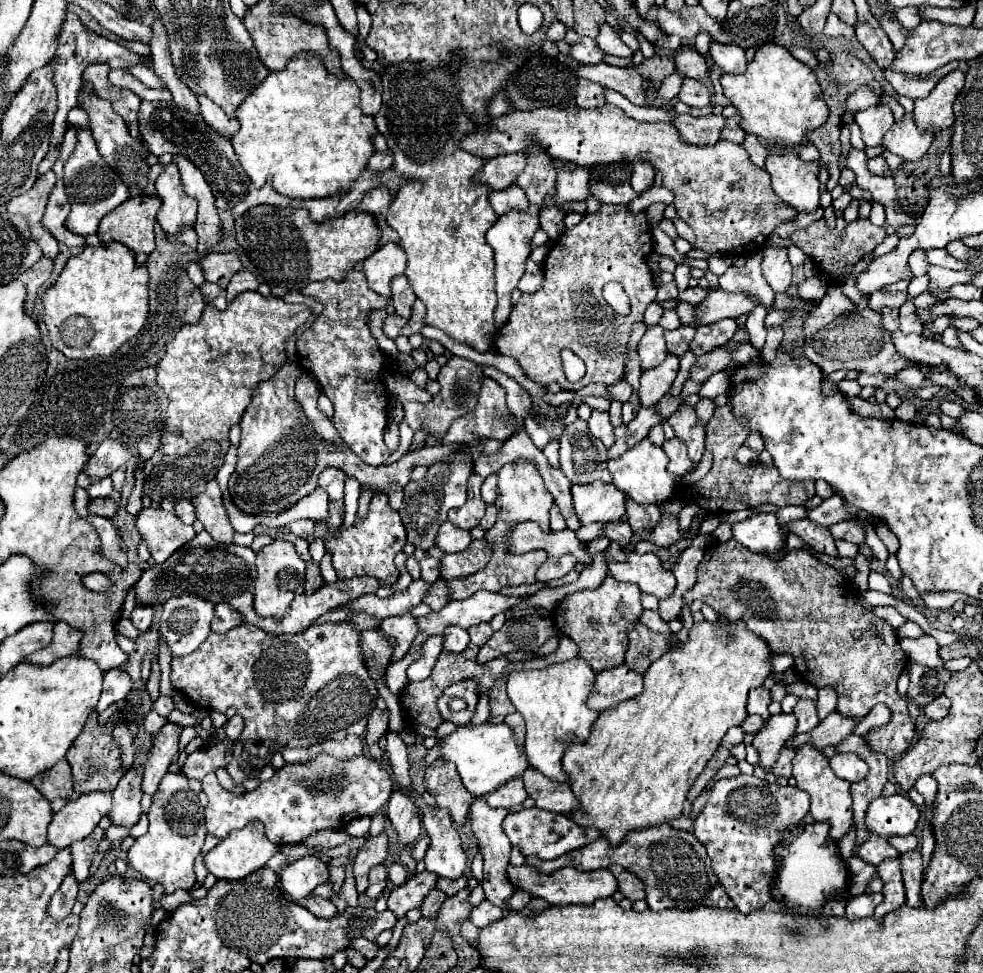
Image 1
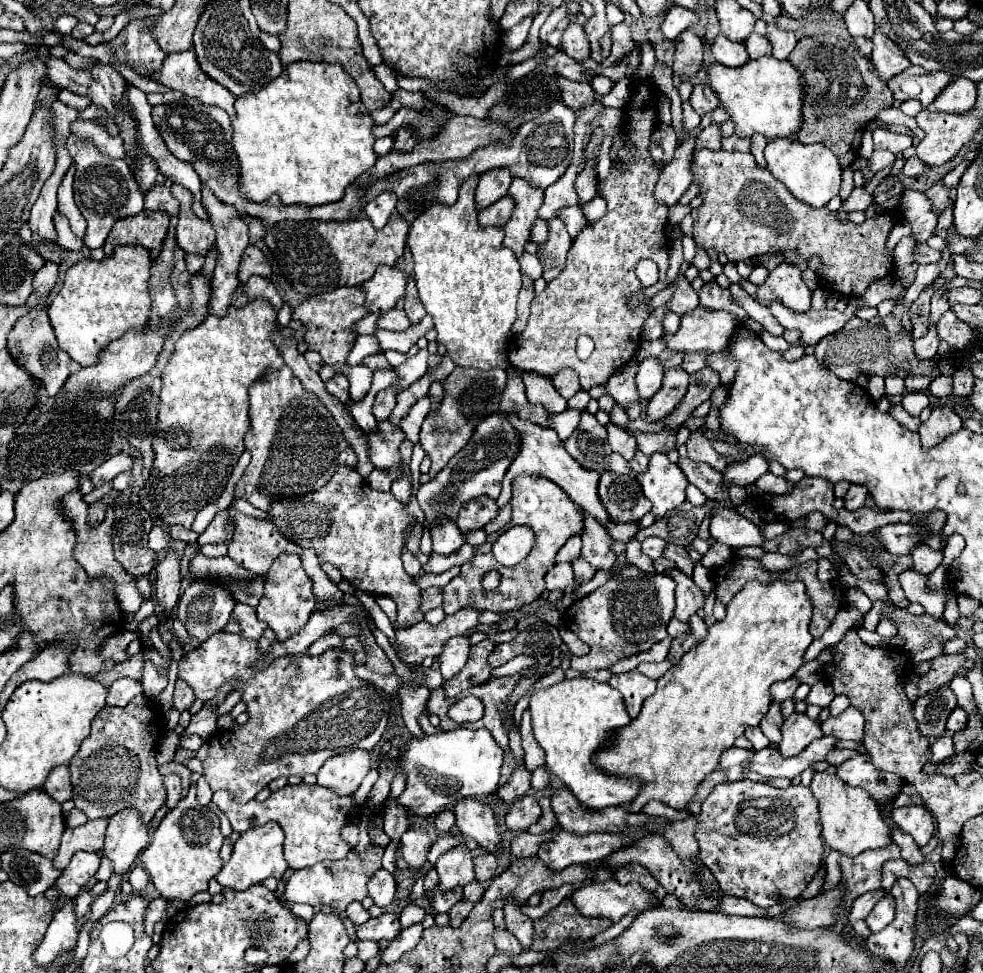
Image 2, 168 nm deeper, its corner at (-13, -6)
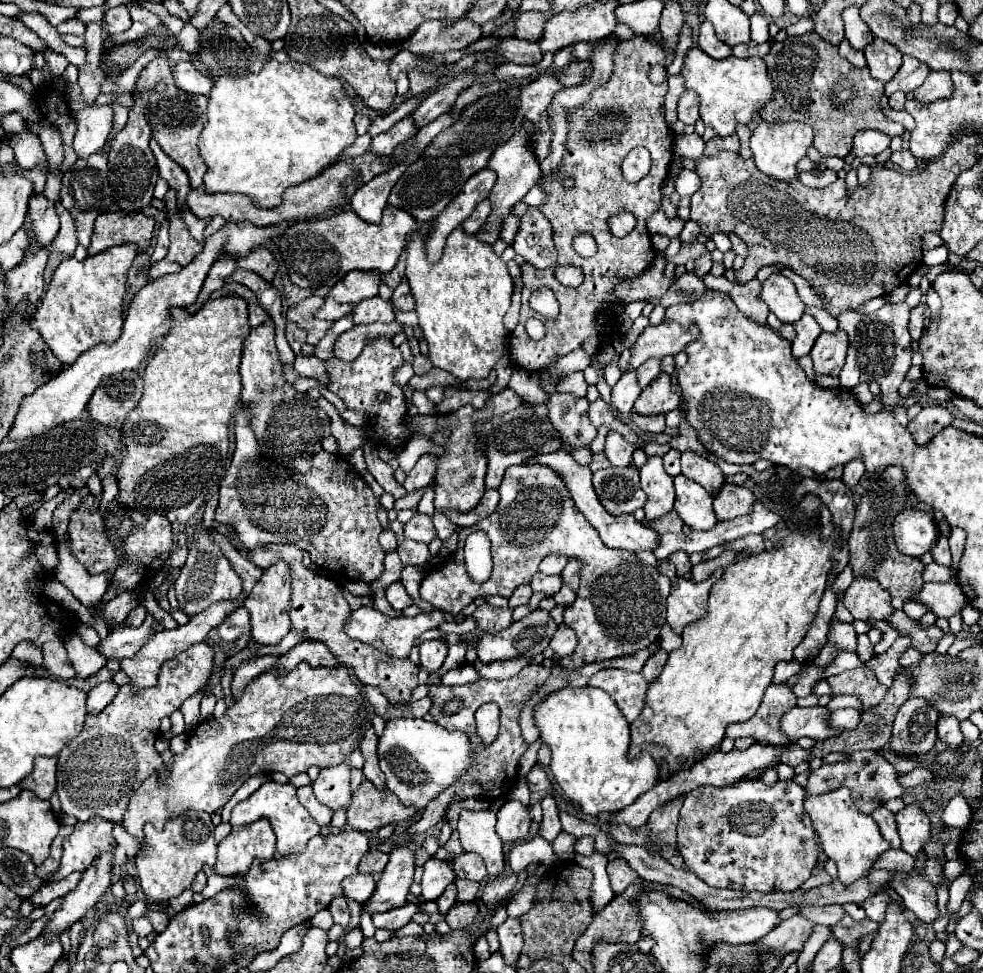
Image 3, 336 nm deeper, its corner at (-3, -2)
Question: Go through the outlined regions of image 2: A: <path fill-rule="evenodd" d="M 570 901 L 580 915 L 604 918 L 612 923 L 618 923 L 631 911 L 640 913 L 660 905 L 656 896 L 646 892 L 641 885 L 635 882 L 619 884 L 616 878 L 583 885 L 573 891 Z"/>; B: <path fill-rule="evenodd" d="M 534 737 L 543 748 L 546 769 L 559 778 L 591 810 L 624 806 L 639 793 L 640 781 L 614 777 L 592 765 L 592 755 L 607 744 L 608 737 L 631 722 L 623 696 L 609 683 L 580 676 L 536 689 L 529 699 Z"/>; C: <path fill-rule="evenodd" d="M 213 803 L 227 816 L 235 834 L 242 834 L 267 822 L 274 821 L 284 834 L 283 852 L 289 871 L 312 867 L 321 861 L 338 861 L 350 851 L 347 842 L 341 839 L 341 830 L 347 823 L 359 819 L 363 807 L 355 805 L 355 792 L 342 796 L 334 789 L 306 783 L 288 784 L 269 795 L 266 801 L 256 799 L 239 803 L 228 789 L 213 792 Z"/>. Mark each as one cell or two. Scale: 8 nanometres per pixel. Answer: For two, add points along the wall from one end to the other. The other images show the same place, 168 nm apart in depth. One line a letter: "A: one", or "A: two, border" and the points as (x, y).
A: one
B: one
C: one

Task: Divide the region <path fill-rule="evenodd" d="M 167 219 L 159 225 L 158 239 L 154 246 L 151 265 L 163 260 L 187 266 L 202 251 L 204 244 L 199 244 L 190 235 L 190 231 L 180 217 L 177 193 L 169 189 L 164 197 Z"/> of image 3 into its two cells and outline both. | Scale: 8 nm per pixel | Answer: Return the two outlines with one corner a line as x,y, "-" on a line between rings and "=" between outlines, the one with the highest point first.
169,189
165,194
164,206
168,220
168,235
170,237
168,252
164,258
166,261
187,266
202,251
204,244
199,244
190,235
187,225
180,217
177,193
173,189
=
163,220
161,225
159,225
159,232
158,232
158,239
154,246
154,251
151,258
151,265
155,264
156,261
163,260
164,257
167,255
169,244
170,244
170,237
168,235
168,220

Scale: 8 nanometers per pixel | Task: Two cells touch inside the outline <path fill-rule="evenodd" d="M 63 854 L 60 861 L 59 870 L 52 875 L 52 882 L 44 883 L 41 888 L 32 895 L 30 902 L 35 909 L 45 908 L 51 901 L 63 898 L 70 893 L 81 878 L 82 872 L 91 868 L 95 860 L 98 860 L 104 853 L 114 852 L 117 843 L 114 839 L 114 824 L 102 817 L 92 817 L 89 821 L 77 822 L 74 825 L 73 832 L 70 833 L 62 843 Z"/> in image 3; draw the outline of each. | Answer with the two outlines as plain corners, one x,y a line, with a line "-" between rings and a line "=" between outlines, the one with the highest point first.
102,817
77,822
73,832
62,843
63,854
59,870
52,875
52,881
61,880
70,873
85,872
104,853
114,852
114,824
=
82,872
70,873
67,877
64,877
61,880
55,880
49,883
44,883
41,888
32,895
30,902
35,909
45,908
51,901
55,899
63,898
64,895
70,893
77,883
79,878
81,878

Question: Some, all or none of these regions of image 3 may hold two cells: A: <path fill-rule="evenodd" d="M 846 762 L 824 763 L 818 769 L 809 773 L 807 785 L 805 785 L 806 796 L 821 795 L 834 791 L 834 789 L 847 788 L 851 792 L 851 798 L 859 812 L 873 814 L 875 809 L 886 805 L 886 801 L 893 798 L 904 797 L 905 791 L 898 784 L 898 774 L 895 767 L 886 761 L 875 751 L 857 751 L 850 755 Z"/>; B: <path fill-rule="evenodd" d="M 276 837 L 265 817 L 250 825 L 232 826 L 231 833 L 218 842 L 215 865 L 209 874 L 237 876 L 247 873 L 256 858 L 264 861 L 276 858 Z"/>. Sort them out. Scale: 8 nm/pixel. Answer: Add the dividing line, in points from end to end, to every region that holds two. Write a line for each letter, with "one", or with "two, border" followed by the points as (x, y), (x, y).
A: one
B: one

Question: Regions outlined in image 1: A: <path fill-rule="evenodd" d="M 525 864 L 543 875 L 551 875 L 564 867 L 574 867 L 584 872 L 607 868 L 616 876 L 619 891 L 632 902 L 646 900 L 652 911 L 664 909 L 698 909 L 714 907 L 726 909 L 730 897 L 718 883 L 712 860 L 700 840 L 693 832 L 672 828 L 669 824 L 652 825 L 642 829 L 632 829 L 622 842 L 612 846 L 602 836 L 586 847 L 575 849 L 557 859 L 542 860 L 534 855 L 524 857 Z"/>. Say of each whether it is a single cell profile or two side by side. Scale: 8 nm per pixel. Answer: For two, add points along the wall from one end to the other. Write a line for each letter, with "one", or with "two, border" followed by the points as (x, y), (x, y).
A: two, border (606, 867), (617, 863), (635, 874), (643, 883), (645, 898)

